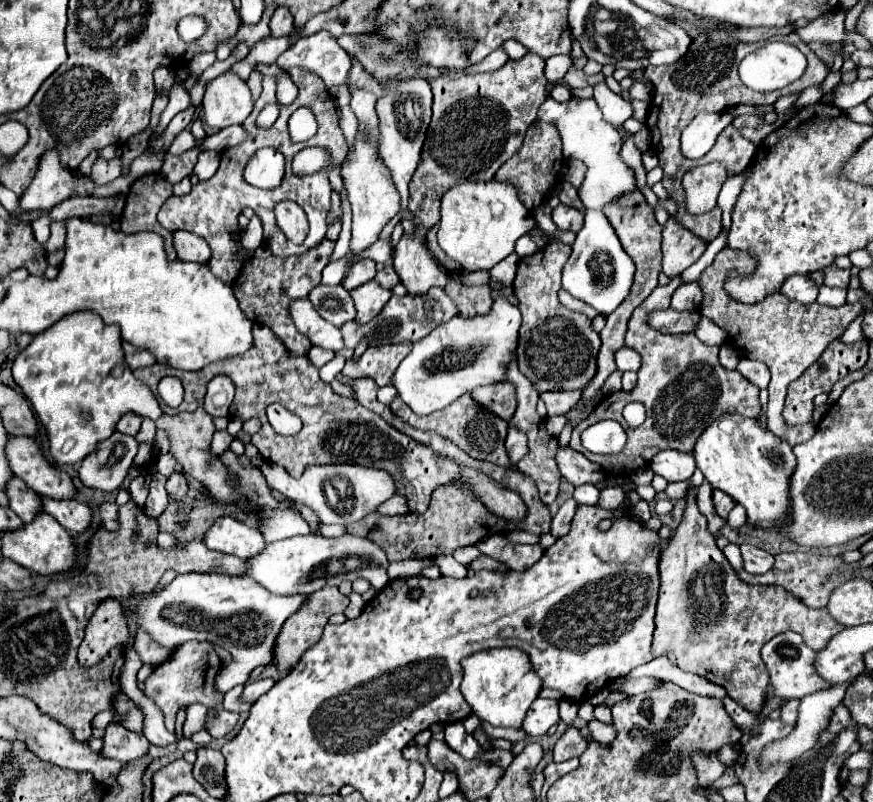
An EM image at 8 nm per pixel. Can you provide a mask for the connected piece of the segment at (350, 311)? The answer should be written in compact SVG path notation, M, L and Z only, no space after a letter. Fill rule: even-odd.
M319 284L309 292L309 302L319 312L321 318L325 318L327 322L331 322L335 326L341 326L341 324L353 320L353 316L355 316L353 300L343 286Z

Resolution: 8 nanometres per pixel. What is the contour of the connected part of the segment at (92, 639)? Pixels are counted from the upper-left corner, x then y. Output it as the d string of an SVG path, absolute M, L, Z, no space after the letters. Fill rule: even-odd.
M105 598L85 628L85 638L79 646L79 664L95 666L113 648L123 648L125 652L133 648L133 636L121 620L121 604L117 598Z

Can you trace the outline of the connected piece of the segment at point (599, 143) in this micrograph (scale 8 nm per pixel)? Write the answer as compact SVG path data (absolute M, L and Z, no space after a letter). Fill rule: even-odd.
M571 96L567 102L557 102L553 98L547 98L539 108L537 120L555 124L563 140L565 158L579 158L587 164L587 174L579 188L579 198L587 208L601 210L605 204L609 204L609 200L615 200L617 196L637 188L633 170L625 162L619 160L621 138L617 130L601 118L601 110L595 98Z

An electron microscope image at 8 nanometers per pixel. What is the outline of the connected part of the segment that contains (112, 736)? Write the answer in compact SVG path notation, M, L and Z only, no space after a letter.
M109 724L105 728L105 736L103 736L103 748L101 748L101 756L111 758L111 760L119 760L119 762L127 762L127 760L135 760L141 758L147 752L147 738L143 734L137 732L127 732L125 726L121 724Z

